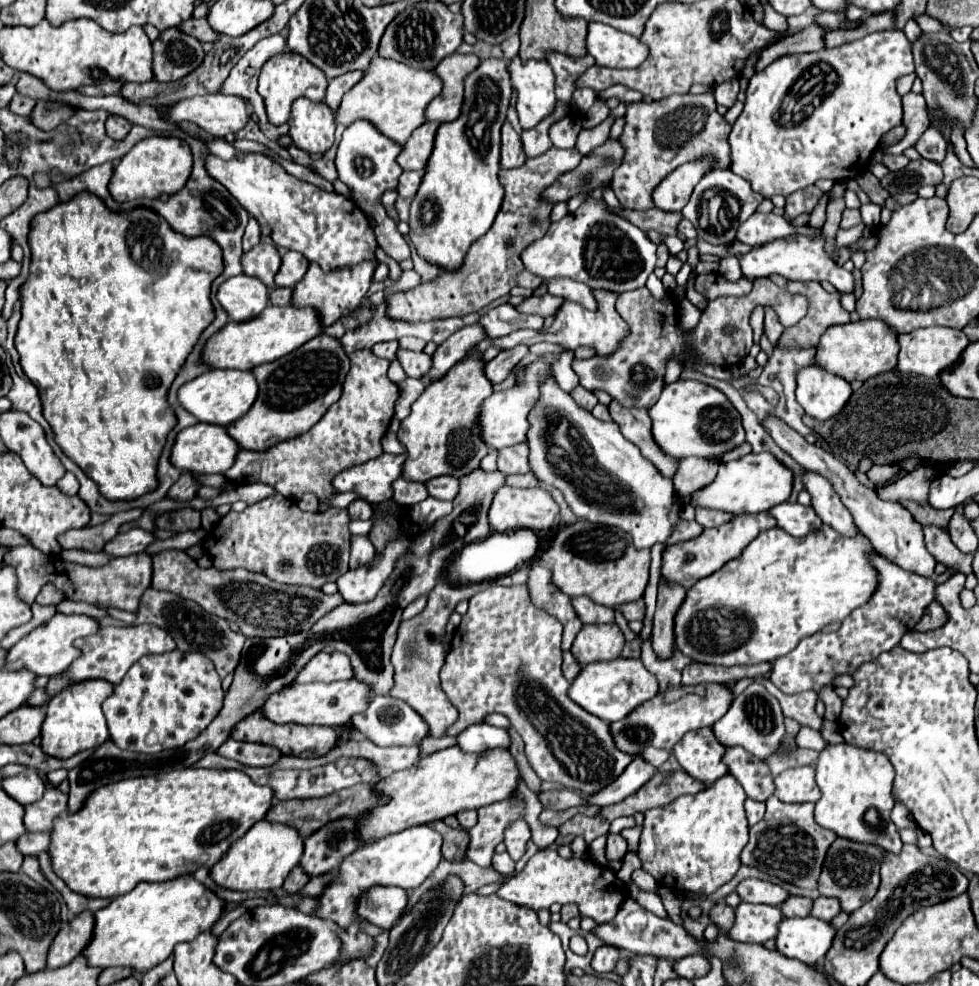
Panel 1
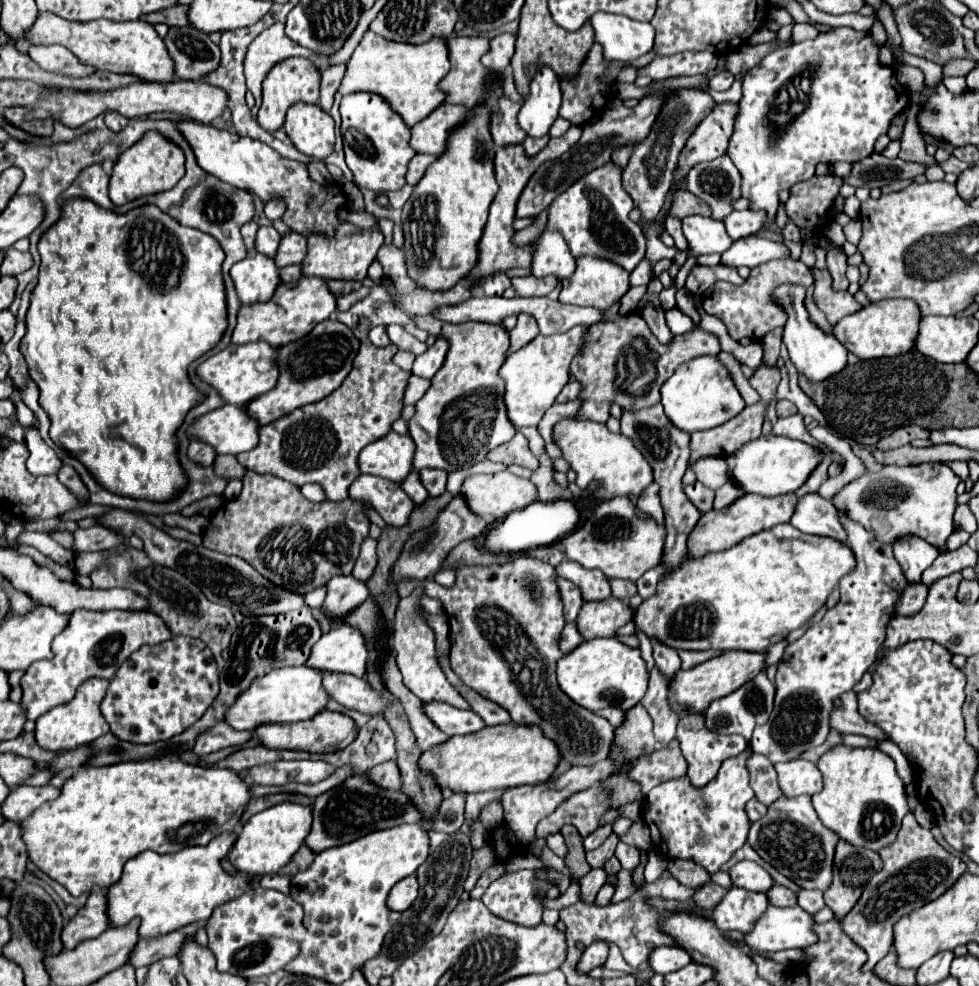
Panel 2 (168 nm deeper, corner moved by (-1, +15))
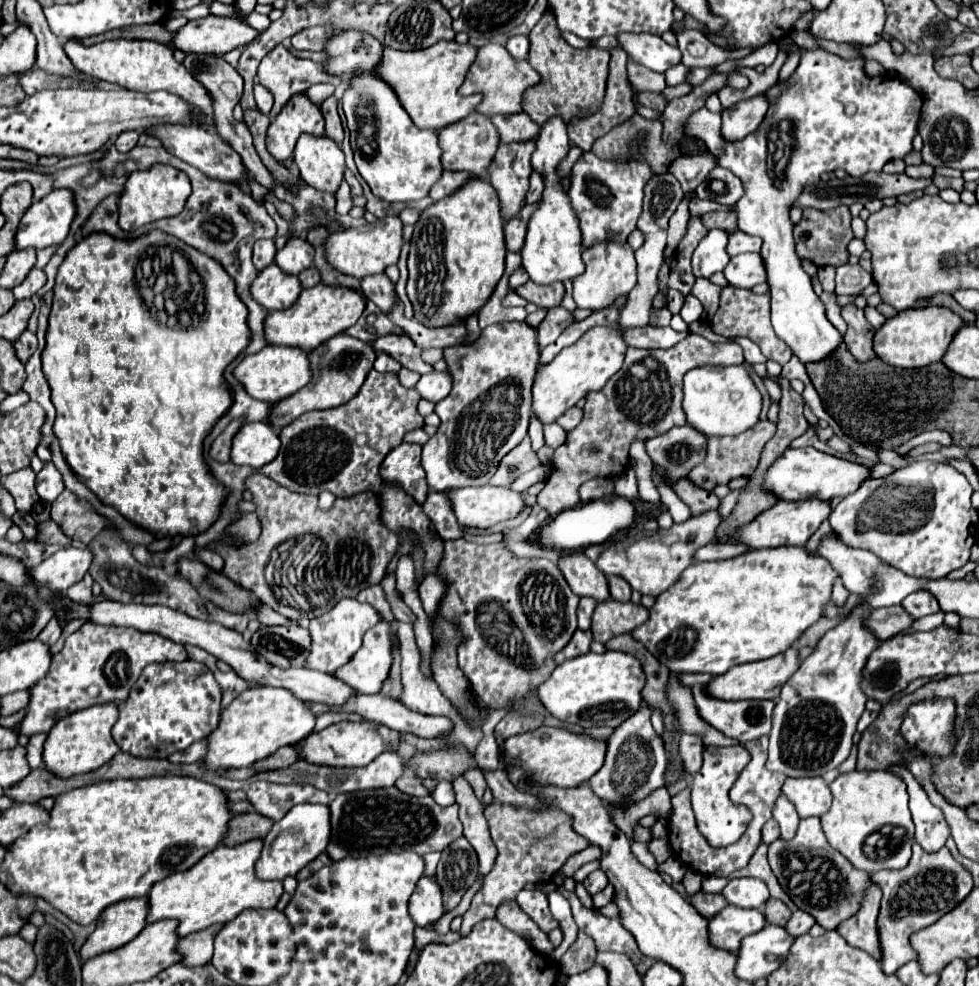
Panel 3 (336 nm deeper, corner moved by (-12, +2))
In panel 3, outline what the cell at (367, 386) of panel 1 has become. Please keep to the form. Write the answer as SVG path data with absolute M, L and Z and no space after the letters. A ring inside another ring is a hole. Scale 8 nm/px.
M372 369L364 381L364 385L360 387L358 395L334 409L326 409L326 411L310 411L302 417L298 417L294 423L286 425L280 431L280 453L278 457L260 467L258 473L274 479L276 483L280 483L282 487L290 489L290 491L298 491L298 493L306 493L306 495L318 495L322 491L332 491L336 497L354 497L358 493L364 491L382 491L382 479L378 475L380 463L384 461L384 457L388 455L388 451L392 451L398 443L402 443L402 437L424 425L424 417L418 413L418 401L420 401L420 393L416 389L406 389L400 385L398 381L398 373L378 373L376 369ZM364 433L368 437L366 445L358 445L356 443L356 435Z

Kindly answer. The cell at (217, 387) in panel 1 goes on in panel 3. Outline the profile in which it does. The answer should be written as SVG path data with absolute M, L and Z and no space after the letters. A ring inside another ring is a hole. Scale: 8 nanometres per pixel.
M268 345L254 355L246 355L234 369L234 377L244 385L246 393L250 397L274 405L274 403L290 397L298 389L302 389L310 381L312 373L310 373L310 365L308 365L308 355L302 353L300 349Z

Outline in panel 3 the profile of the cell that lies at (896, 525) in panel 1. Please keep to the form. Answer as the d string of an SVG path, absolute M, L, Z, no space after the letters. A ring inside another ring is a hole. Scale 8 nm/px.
M920 589L920 591L914 591L910 593L904 601L902 601L904 609L914 617L914 619L920 619L924 615L930 615L930 613L936 613L940 607L938 607L938 601L936 597L926 591L926 589Z

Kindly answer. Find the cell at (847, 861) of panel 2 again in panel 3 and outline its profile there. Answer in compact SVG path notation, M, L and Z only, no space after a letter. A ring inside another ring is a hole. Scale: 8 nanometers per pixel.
M870 885L864 891L864 899L860 903L860 911L852 915L850 919L842 921L836 931L846 939L848 945L858 947L866 953L870 953L874 959L880 959L880 945L878 945L878 929L876 929L876 917L880 909L880 897L882 891L878 885Z

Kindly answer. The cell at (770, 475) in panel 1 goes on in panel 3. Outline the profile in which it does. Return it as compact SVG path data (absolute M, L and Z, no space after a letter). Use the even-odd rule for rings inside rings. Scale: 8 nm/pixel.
M814 447L804 449L786 449L766 471L762 481L762 491L774 495L782 501L806 501L806 499L820 499L830 501L832 497L846 497L854 493L858 485L868 479L868 467L850 463L826 453L816 451Z

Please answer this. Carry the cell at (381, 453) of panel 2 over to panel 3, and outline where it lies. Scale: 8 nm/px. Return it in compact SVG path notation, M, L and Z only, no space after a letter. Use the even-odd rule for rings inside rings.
M412 443L394 447L380 465L380 477L384 483L398 483L408 495L414 497L416 503L422 505L428 493L428 485L420 465L420 453L422 447Z

